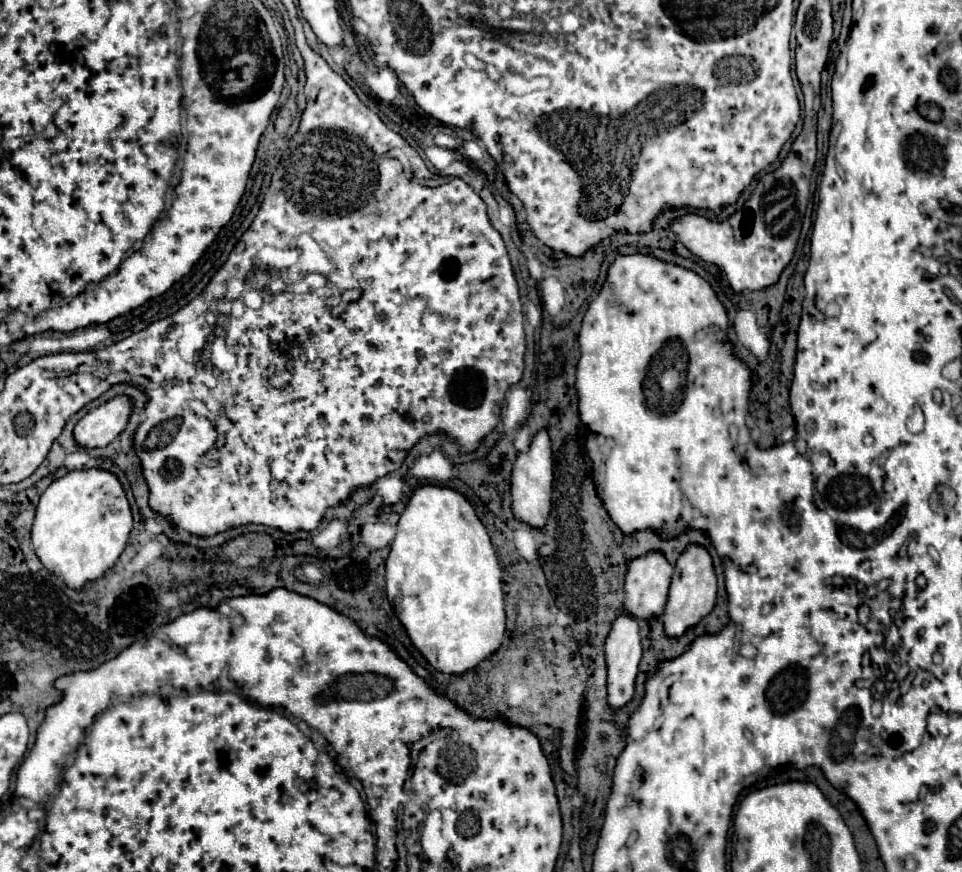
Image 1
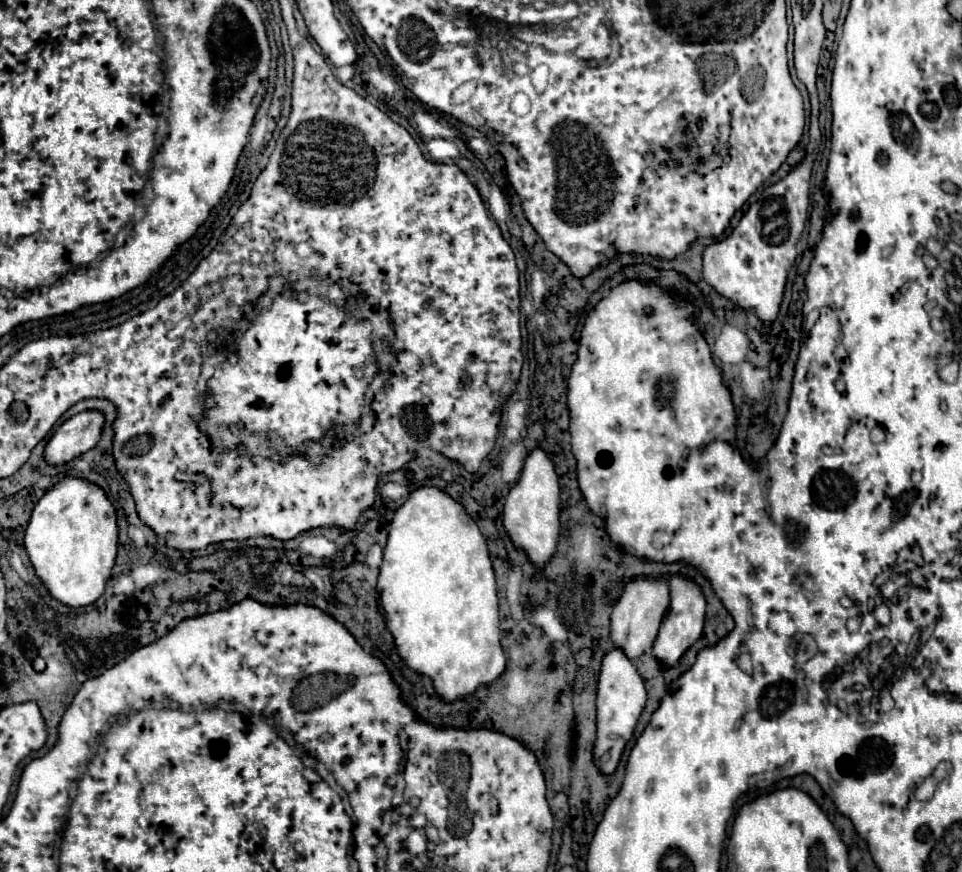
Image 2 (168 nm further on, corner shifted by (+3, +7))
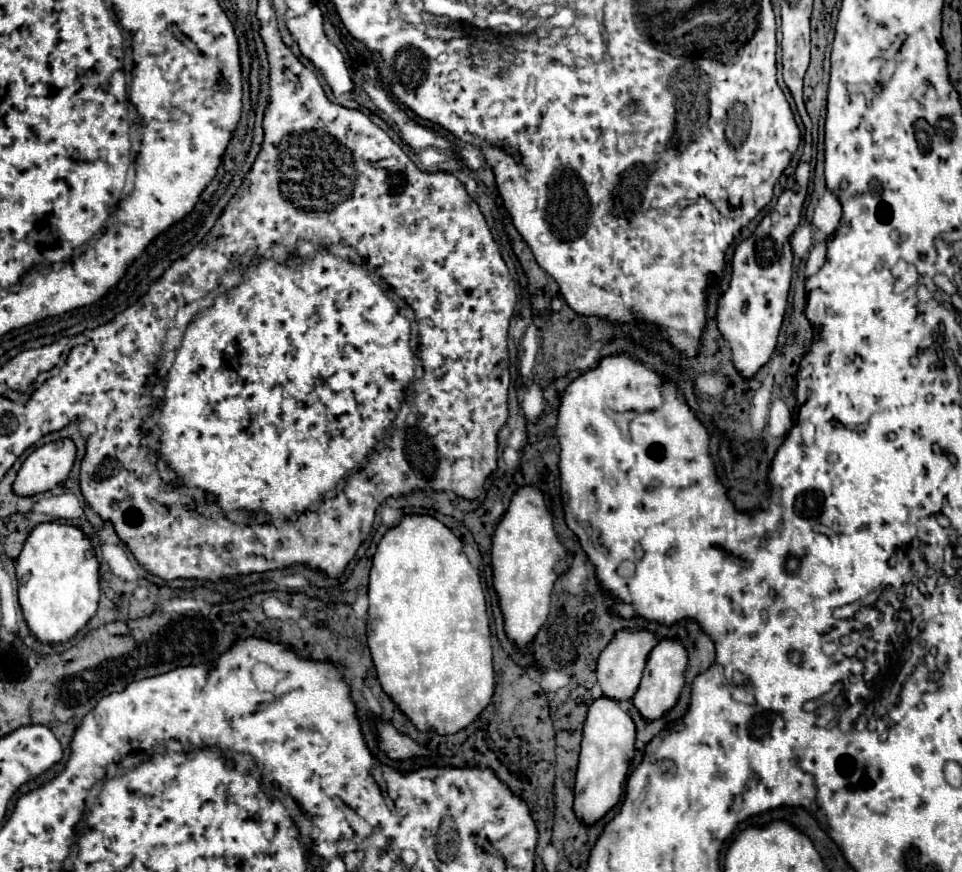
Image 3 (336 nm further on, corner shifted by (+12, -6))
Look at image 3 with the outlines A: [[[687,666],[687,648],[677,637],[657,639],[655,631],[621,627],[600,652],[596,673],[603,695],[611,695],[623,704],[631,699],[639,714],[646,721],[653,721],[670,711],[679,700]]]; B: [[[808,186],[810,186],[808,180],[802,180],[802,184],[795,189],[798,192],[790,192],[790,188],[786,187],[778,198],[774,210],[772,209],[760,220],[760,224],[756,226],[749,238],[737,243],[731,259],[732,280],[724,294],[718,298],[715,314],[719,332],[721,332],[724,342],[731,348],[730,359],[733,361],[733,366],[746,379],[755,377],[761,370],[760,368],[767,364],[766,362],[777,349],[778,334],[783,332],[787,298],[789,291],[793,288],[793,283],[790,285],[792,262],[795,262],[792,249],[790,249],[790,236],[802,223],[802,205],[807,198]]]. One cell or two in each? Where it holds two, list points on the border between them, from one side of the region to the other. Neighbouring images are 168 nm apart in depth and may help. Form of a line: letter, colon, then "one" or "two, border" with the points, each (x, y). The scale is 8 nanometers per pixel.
A: two, border (659, 639), (646, 656), (641, 679), (631, 699)
B: one

